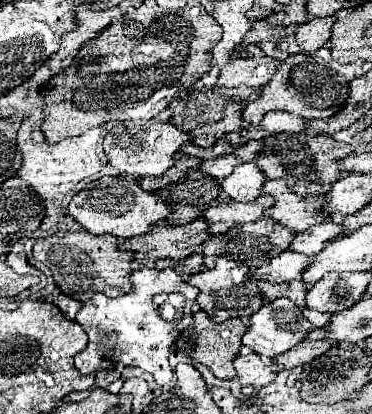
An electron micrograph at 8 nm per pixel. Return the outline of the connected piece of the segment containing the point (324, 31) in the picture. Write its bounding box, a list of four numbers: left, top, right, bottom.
[296,16,336,52]

